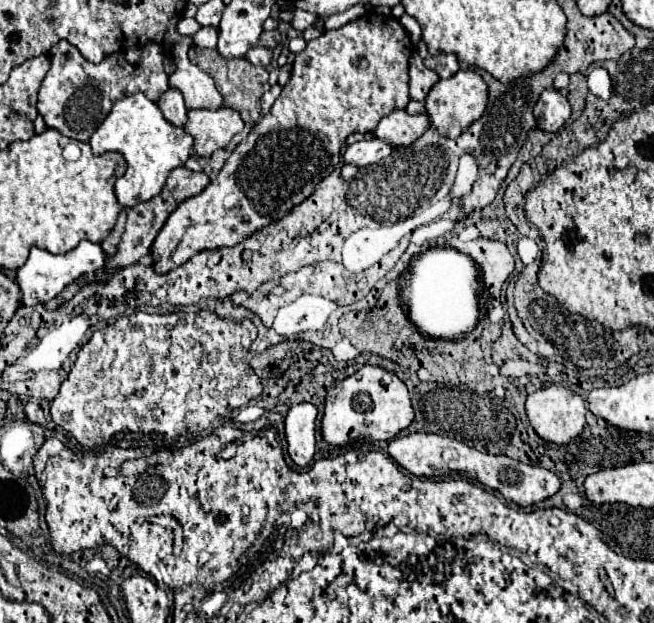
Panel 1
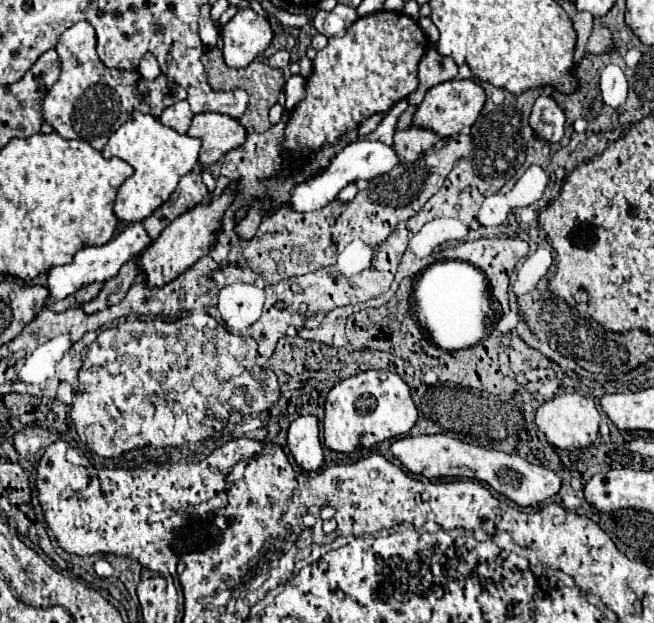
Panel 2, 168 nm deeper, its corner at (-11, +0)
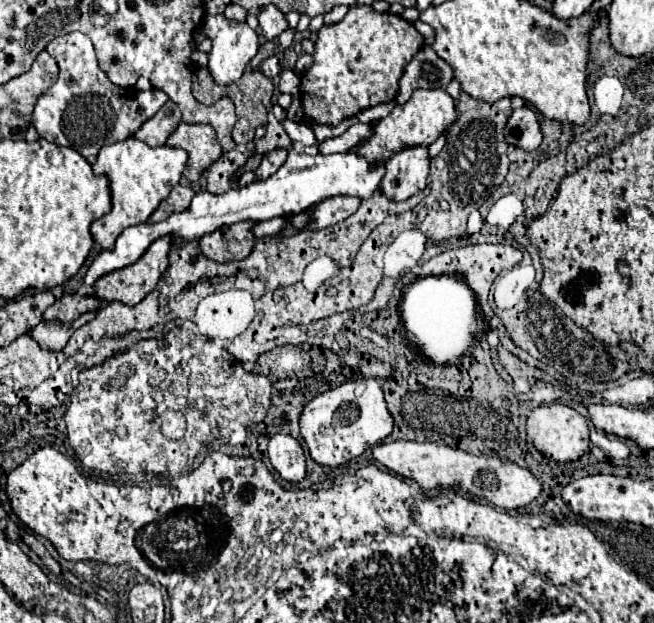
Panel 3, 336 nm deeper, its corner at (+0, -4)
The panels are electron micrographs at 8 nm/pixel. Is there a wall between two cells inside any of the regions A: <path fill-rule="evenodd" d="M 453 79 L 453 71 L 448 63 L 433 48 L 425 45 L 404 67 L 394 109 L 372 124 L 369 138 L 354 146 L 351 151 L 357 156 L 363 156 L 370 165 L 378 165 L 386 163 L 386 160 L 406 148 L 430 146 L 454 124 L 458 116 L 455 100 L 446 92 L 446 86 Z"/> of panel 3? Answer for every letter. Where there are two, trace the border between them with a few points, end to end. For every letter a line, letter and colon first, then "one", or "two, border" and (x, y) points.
A: two, border (445, 89), (418, 88), (405, 102), (396, 103)

